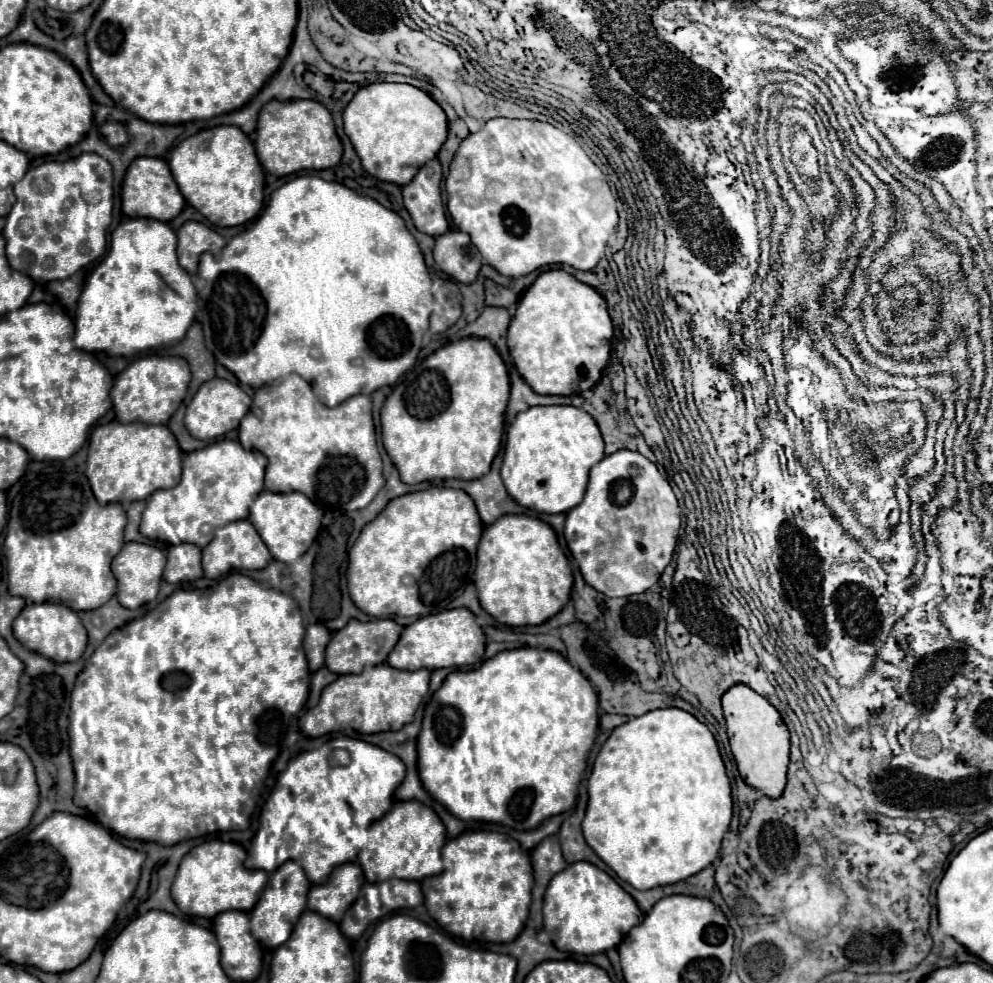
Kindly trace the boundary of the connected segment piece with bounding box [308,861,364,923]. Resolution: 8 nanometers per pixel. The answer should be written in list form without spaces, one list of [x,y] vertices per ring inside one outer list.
[[[356,861],[338,865],[326,883],[312,885],[308,893],[308,909],[322,913],[322,917],[330,917],[330,921],[340,923],[344,911],[354,903],[358,891],[364,883],[362,867]]]

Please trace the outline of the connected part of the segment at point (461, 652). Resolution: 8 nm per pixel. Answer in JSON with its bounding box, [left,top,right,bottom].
[388,607,486,669]

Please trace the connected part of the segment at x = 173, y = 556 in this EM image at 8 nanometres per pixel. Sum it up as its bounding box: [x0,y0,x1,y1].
[164,543,202,583]

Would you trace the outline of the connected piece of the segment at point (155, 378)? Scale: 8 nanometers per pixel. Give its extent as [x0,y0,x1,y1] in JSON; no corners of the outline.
[110,355,190,425]

